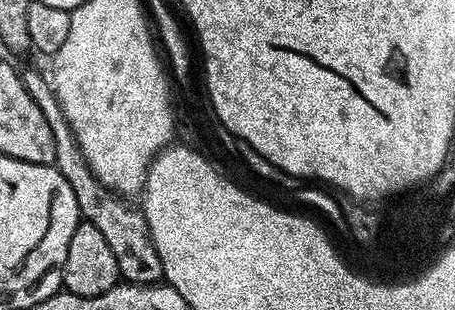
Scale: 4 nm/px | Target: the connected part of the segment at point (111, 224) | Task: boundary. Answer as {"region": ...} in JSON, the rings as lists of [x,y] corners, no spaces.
{"region":[[[25,68],[21,70],[21,74],[28,95],[36,99],[36,107],[44,111],[44,119],[52,130],[56,143],[56,159],[53,166],[60,171],[60,175],[64,175],[64,179],[68,179],[68,187],[72,187],[76,195],[79,214],[85,221],[92,223],[92,227],[97,227],[104,234],[108,247],[112,247],[112,255],[116,255],[119,278],[131,285],[159,284],[163,280],[160,256],[153,246],[152,235],[149,233],[143,210],[138,207],[133,209],[126,202],[129,200],[125,196],[115,193],[113,189],[100,183],[100,179],[96,179],[96,175],[90,170],[90,164],[80,151],[80,143],[60,107],[58,96],[54,94],[54,86],[48,80],[47,74],[45,77],[38,69]]]}

